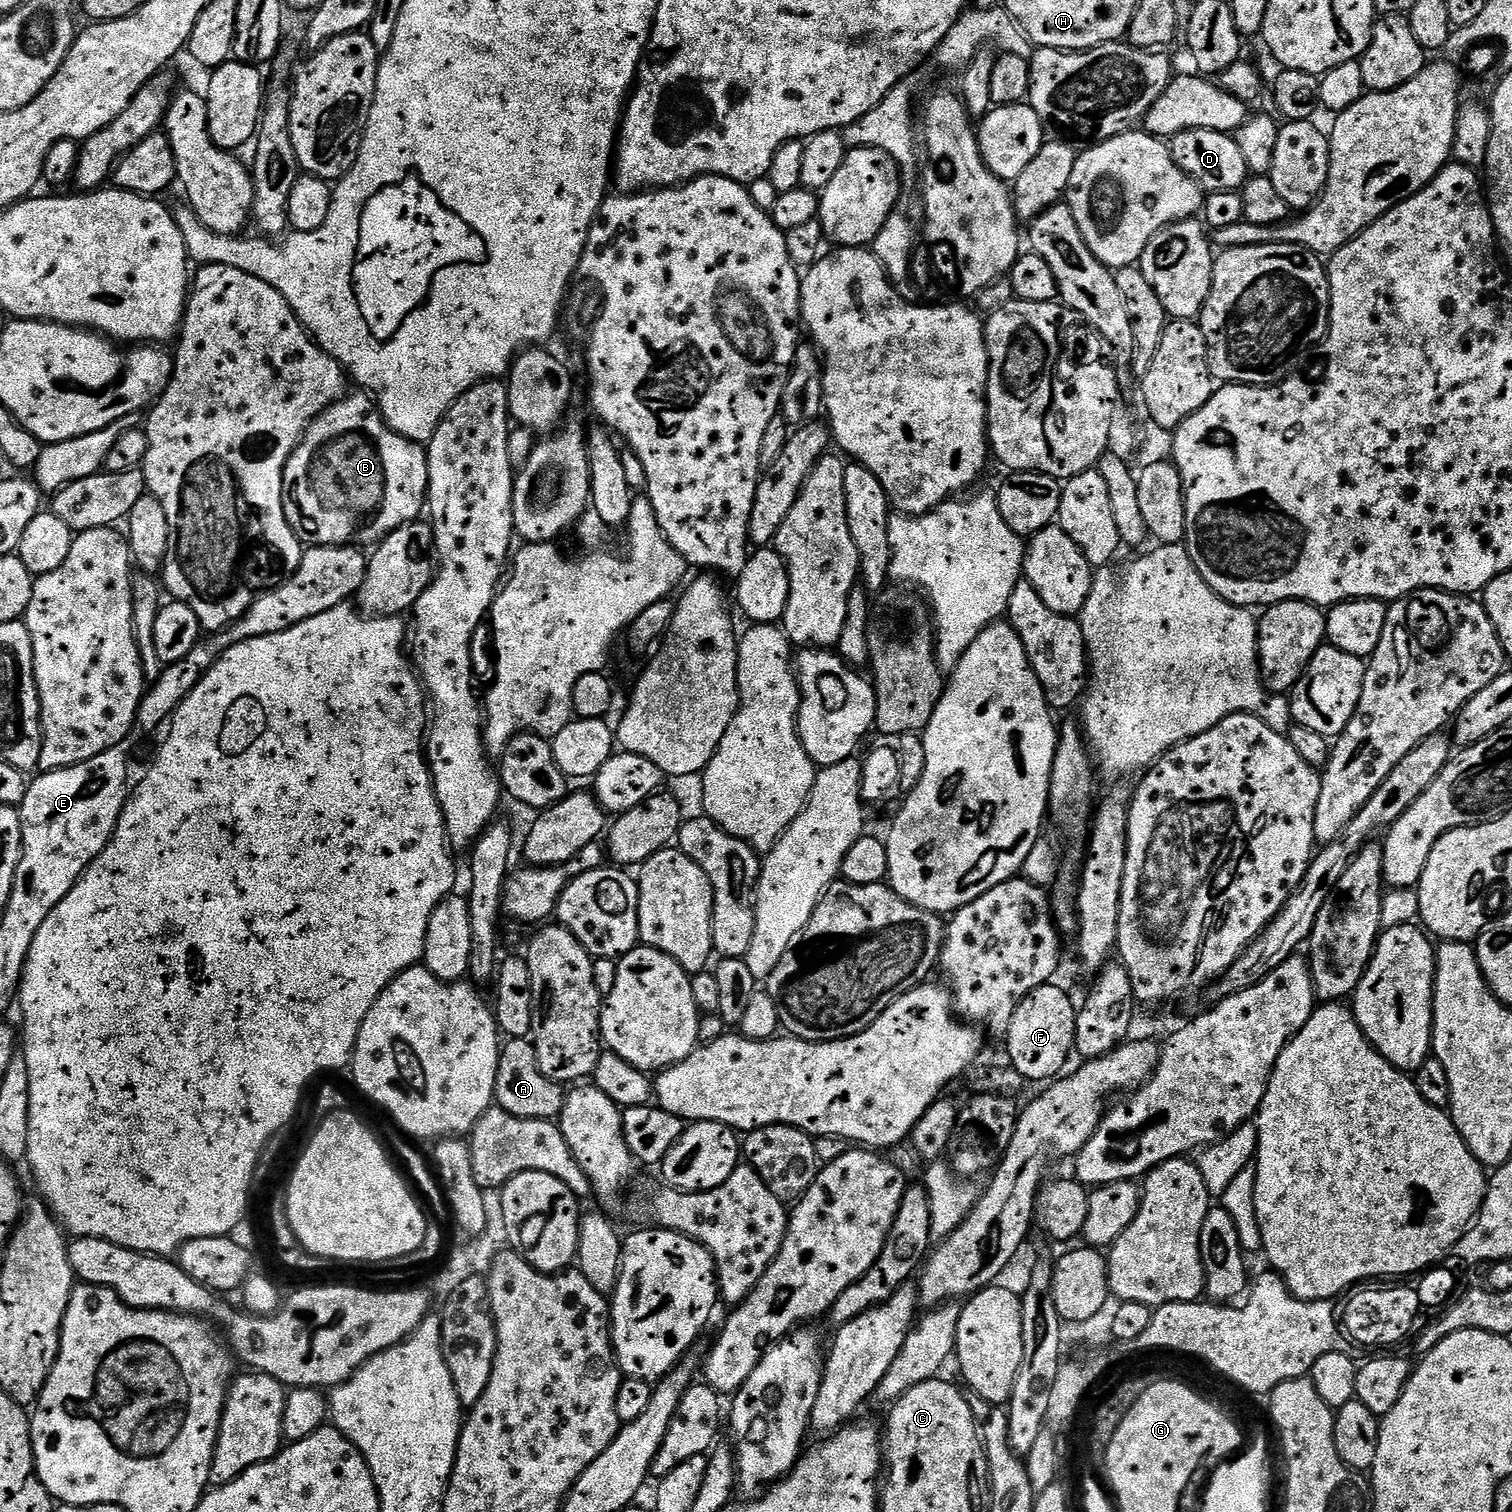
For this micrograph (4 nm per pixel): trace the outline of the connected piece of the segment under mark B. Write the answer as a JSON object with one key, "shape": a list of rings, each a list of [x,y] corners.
{"shape":[[[345,394],[309,424],[284,467],[286,522],[305,546],[375,546],[403,524],[421,519],[428,499],[428,454],[423,444],[402,438],[384,421],[373,397]]]}

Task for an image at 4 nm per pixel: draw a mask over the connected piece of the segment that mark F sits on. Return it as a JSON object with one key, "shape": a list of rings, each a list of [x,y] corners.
{"shape":[[[1056,982],[1036,988],[1014,1010],[1014,1018],[1006,1033],[1007,1063],[1015,1068],[1017,1074],[1024,1077],[1025,1081],[1055,1081],[1065,1071],[1063,1068],[1068,1064],[1068,1055],[1073,1055],[1076,1047],[1077,1011],[1077,1005],[1072,1005],[1071,998]]]}

